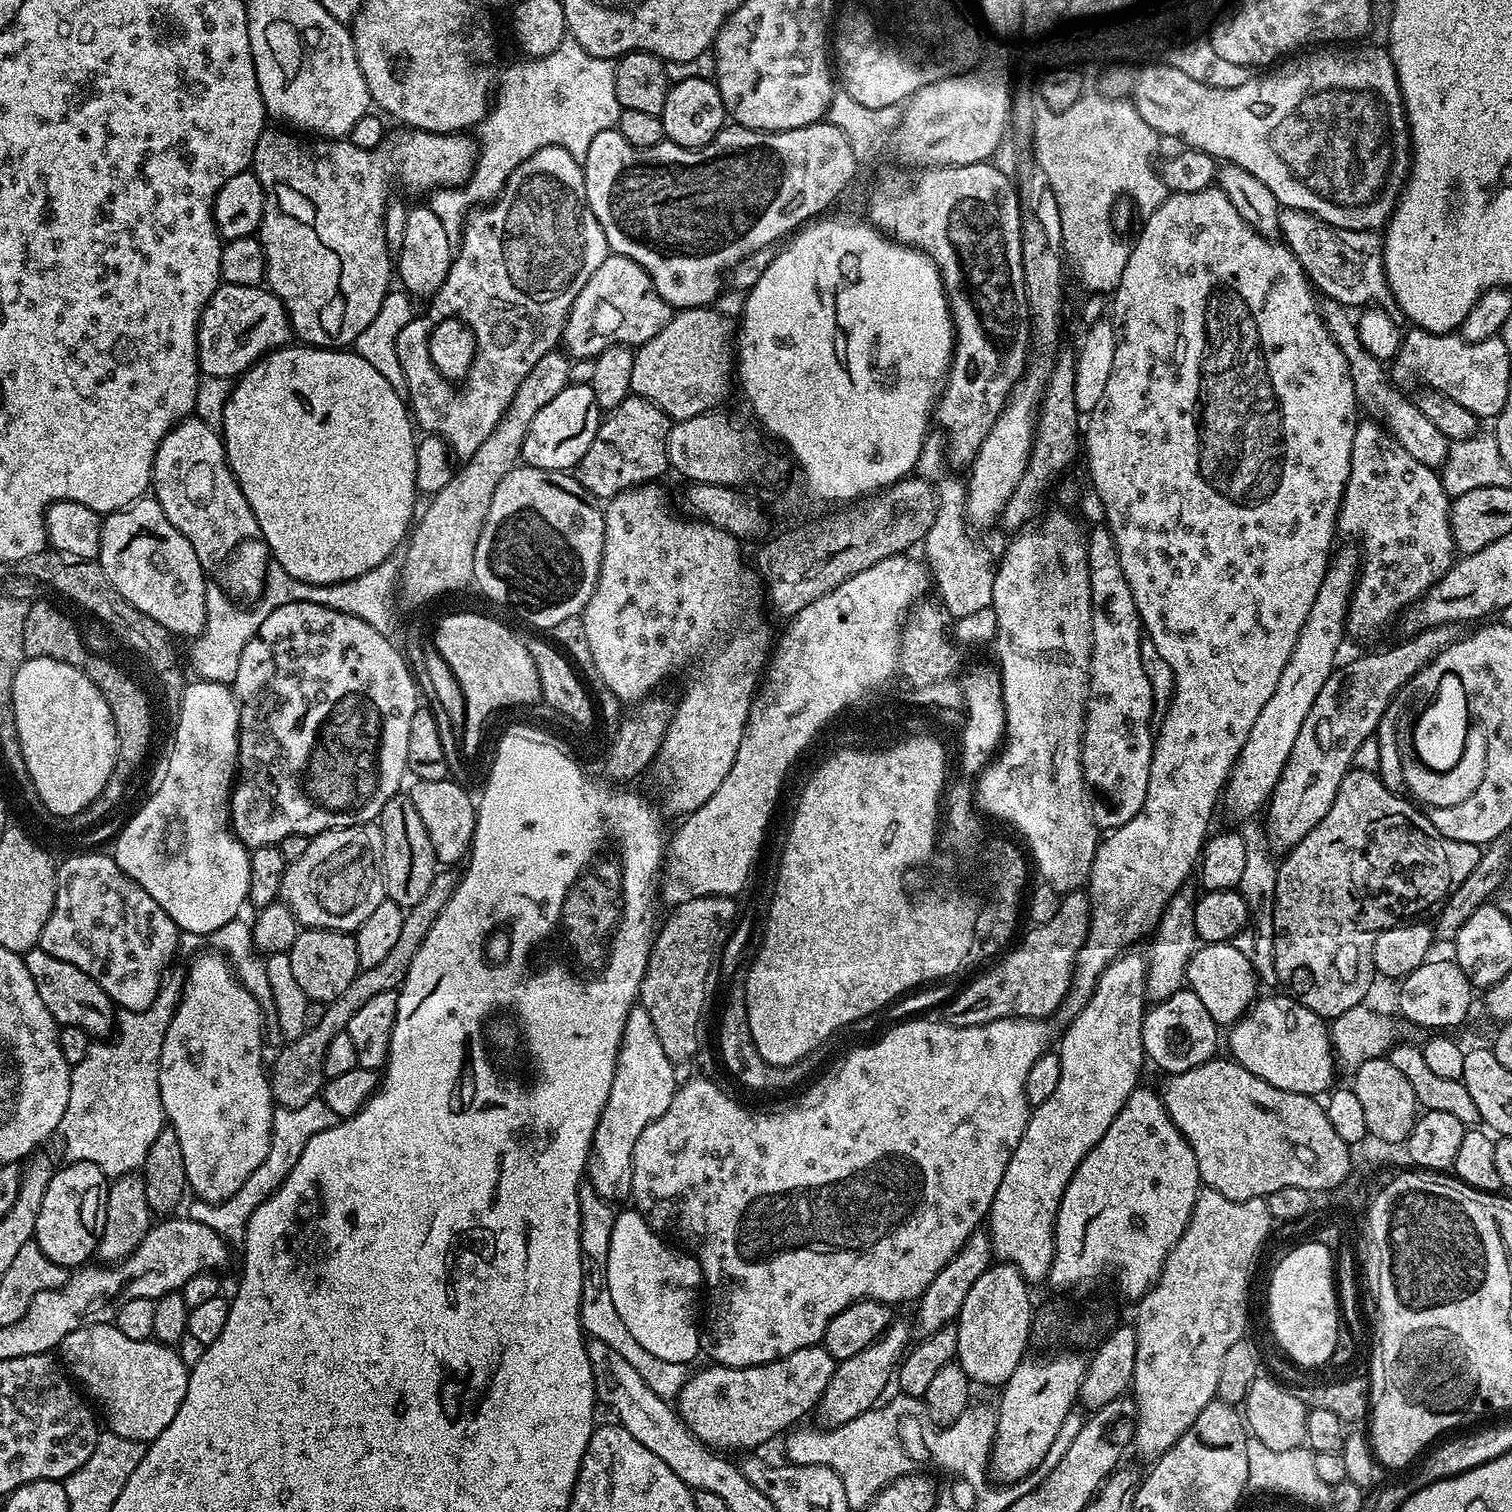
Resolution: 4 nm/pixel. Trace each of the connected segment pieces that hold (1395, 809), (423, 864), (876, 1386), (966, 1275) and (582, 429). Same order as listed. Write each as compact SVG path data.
M1353 767L1338 786L1330 814L1279 861L1276 869L1272 941L1279 987L1325 1018L1346 1014L1346 1010L1365 1003L1374 977L1372 951L1380 932L1372 933L1372 918L1388 928L1388 916L1398 914L1400 922L1406 922L1410 910L1413 918L1420 918L1432 907L1443 905L1450 893L1470 878L1481 851L1481 845L1446 838L1413 801L1391 792L1379 775Z
M398 794L380 811L378 823L383 830L385 893L402 909L413 908L422 900L438 871L438 861L422 818L406 794Z
M900 1318L893 1319L883 1336L876 1340L870 1346L866 1346L866 1350L858 1350L858 1354L854 1354L854 1358L846 1358L839 1361L834 1370L834 1378L830 1378L830 1386L826 1386L826 1390L822 1394L818 1405L818 1413L820 1412L819 1423L824 1426L835 1426L850 1422L850 1418L858 1418L862 1414L872 1411L881 1403L880 1395L888 1388L888 1383L893 1383L894 1377L897 1375L901 1360L904 1359L909 1347L908 1332L910 1336L910 1324Z
M984 1230L972 1232L970 1238L966 1238L964 1245L956 1251L954 1258L950 1258L950 1262L946 1262L946 1266L938 1270L938 1278L934 1278L934 1282L930 1282L930 1286L926 1286L926 1290L921 1294L916 1306L918 1308L916 1324L914 1320L915 1335L917 1332L917 1337L923 1338L953 1323L960 1315L962 1302L966 1302L966 1294L970 1294L974 1282L982 1278L982 1274L992 1263L994 1257L991 1236Z
M569 383L530 422L530 430L520 451L520 460L529 468L541 468L551 472L568 472L579 464L582 454L590 450L600 429L602 409L595 398L591 384Z

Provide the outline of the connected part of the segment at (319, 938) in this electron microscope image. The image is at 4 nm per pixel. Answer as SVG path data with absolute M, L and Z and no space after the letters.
M304 928L294 938L293 946L287 951L290 958L291 973L301 986L309 1001L327 1004L338 998L350 982L354 982L357 972L361 971L358 962L358 946L355 935L347 932L335 932L325 928Z

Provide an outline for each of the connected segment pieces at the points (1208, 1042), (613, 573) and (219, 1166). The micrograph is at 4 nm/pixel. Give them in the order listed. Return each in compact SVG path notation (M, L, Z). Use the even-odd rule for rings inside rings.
M1181 990L1170 994L1170 998L1155 1001L1145 1011L1142 1026L1144 1055L1151 1063L1153 1060L1164 1074L1194 1070L1194 1066L1202 1066L1217 1055L1216 1032L1218 1026L1214 1018L1210 1018L1206 1006L1202 1006L1198 994Z
M659 483L642 484L638 488L630 488L628 491L607 501L604 510L604 521L606 522L606 534L604 535L604 557L600 567L600 578L596 583L596 590L587 606L585 606L582 617L586 626L586 634L590 640L590 648L593 654L594 668L599 672L603 682L608 686L620 700L637 702L643 700L649 693L655 693L660 683L667 676L680 672L683 668L691 666L695 660L700 660L700 672L691 673L690 680L696 683L696 698L691 699L685 695L676 705L676 716L669 724L665 732L664 741L661 743L660 752L657 753L654 763L656 776L664 784L664 804L672 812L687 814L698 810L722 786L722 778L730 774L730 766L734 766L734 754L738 754L738 746L744 737L744 728L748 725L748 715L752 709L752 698L758 691L758 685L762 680L762 673L770 659L770 644L768 640L768 628L760 617L760 600L762 604L762 580L751 567L744 565L744 556L740 553L741 541L737 540L726 530L716 528L713 524L706 524L696 518L683 520L680 516L672 513L668 505L668 496L660 489Z
M207 950L201 956L196 956L192 960L192 965L186 968L184 978L184 991L180 993L180 1004L176 1007L174 1018L170 1018L170 1026L166 1030L166 1038L162 1042L162 1054L160 1055L160 1073L158 1074L158 1086L160 1087L160 1105L164 1107L164 1114L167 1123L177 1132L178 1142L182 1146L182 1157L185 1159L187 1187L199 1199L207 1201L208 1204L219 1204L220 1201L238 1194L242 1182L266 1162L266 1154L270 1150L272 1141L272 1113L274 1111L274 1101L272 1098L272 1085L269 1073L266 1071L266 1060L264 1064L264 1040L265 1015L250 990L240 982L231 964L221 953L215 950Z

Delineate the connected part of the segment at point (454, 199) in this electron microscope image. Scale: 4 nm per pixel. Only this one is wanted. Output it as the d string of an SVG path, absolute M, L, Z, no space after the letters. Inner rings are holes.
M563 42L550 54L540 59L528 58L523 62L525 64L520 64L517 68L506 69L501 80L499 77L488 114L478 125L478 155L472 177L459 188L438 188L427 197L427 207L438 214L438 222L442 222L446 238L453 246L459 245L464 225L474 210L491 205L503 192L510 174L514 174L514 170L526 162L526 158L543 148L564 148L572 156L583 158L586 150L590 150L590 142L594 142L598 134L617 127L622 109L614 94L616 65L612 60L591 56L582 45L575 42Z

